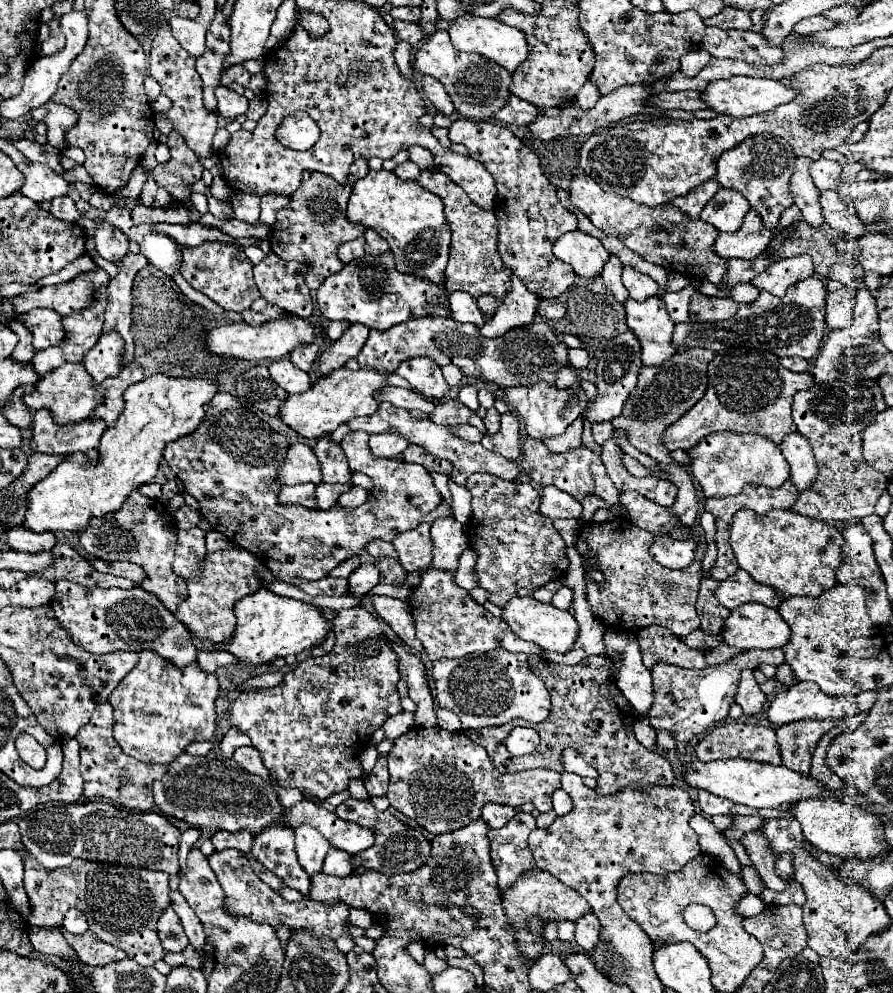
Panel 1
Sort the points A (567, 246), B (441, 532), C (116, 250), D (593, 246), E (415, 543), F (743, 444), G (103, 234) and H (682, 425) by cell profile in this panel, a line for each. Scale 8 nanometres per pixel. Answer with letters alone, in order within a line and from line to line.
A D
B
C G
E
F
H

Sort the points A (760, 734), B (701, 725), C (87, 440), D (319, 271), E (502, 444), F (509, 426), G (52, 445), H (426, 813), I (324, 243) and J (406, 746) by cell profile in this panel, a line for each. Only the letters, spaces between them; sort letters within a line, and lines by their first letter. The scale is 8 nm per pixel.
A
B
C G
D I
E F
H J

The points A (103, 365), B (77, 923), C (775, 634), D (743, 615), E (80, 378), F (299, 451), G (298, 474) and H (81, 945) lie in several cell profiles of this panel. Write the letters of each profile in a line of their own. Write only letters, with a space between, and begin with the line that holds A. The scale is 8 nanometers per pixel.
A
B
C D
E
F G
H

